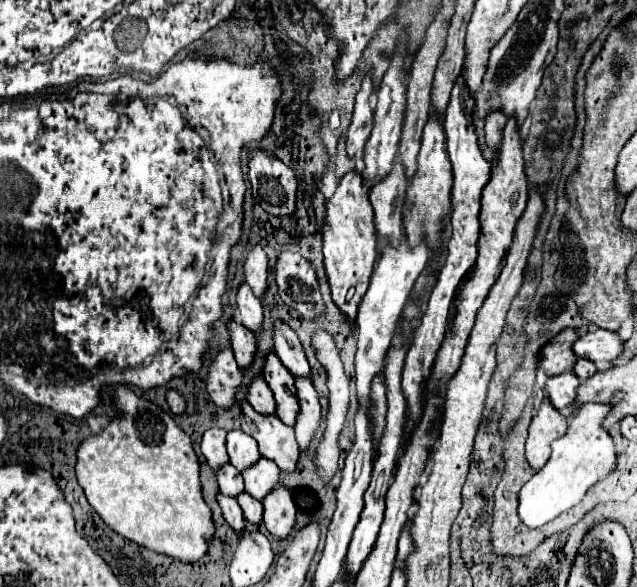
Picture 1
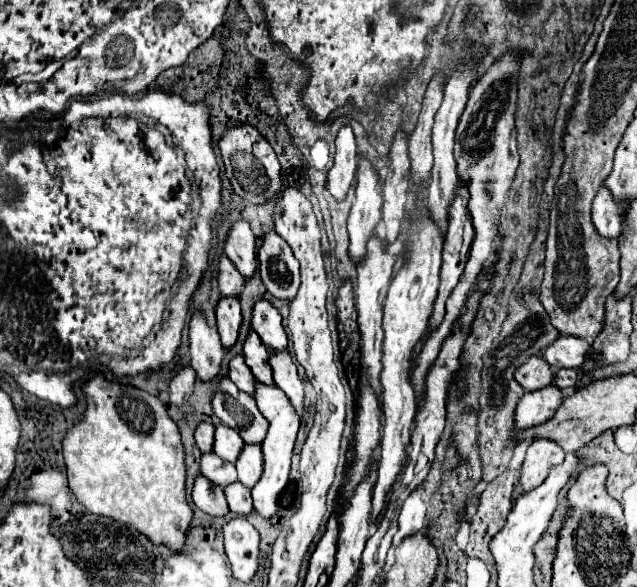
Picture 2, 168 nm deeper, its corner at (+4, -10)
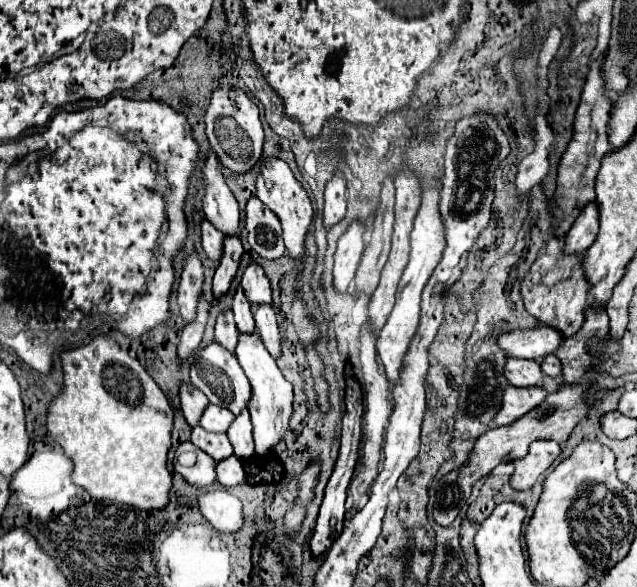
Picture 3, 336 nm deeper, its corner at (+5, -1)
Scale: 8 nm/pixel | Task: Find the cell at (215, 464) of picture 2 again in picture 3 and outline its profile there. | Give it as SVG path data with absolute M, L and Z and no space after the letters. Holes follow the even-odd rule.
M202 427L192 429L192 439L190 439L198 449L208 453L214 461L224 461L232 455L232 445L226 435L212 435L204 431Z

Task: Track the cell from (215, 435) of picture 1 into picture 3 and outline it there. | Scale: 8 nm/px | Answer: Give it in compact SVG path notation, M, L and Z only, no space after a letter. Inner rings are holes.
M182 385L180 387L180 403L182 403L182 413L186 417L186 421L192 427L200 425L200 415L204 413L204 409L208 407L208 399L206 395L202 395L196 387L192 385Z

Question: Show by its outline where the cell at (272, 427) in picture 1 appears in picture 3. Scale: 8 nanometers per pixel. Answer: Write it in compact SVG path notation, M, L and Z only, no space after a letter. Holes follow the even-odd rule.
M210 343L208 347L196 351L196 355L192 359L192 367L190 367L190 381L210 399L210 403L228 407L234 415L240 415L244 409L248 409L248 401L252 397L252 387L248 383L244 371L240 371L236 357L228 351L224 351L224 347L220 347L218 343Z

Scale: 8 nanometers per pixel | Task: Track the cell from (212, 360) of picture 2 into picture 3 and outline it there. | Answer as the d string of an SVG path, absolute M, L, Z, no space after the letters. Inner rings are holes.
M196 255L186 257L186 267L180 277L180 287L178 287L178 305L180 305L180 315L186 323L192 323L196 319L196 309L202 293L202 283L204 283L204 267Z

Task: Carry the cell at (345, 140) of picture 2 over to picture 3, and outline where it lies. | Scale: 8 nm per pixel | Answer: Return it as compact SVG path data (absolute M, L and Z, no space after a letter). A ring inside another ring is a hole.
M334 171L332 179L326 183L324 193L324 227L330 229L346 213L346 177Z

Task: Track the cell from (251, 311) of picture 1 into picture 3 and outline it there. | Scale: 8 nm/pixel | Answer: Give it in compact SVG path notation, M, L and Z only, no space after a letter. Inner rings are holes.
M208 221L202 223L202 247L208 259L218 265L224 253L224 235L220 235L220 231L216 231L216 227L212 227Z

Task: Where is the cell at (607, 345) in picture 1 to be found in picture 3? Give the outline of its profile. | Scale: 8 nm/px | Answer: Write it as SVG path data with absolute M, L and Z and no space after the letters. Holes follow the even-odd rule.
M540 325L528 331L510 331L500 335L500 347L508 353L508 357L522 357L542 361L546 355L552 355L562 343L564 335L548 325Z

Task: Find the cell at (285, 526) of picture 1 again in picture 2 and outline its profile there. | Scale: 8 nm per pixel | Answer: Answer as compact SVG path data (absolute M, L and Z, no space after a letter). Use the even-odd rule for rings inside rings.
M255 382L255 394L253 396L257 402L257 408L261 410L261 414L269 422L269 430L267 430L265 440L261 442L261 446L263 446L263 476L251 488L251 494L253 494L255 510L265 518L273 518L273 516L277 516L277 498L289 480L291 454L293 454L293 444L297 438L301 418L297 416L297 410L293 408L293 404L289 404L285 392L281 392L281 388L277 388L277 384Z

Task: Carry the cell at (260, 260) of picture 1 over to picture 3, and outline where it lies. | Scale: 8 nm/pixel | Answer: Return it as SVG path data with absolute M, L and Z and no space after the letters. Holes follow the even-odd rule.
M212 151L208 153L204 175L206 175L206 195L204 195L206 219L226 237L240 237L242 235L240 207L232 191L226 187L218 171L218 157Z

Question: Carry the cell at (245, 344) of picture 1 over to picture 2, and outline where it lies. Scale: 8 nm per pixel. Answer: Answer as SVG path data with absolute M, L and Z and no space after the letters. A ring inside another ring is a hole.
M223 296L215 308L217 314L217 330L225 348L233 346L237 340L237 330L241 326L241 308L239 298Z

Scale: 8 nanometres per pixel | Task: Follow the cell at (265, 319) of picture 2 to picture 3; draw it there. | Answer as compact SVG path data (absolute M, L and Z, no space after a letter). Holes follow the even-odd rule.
M250 265L242 277L242 289L252 305L272 305L272 289L262 267Z

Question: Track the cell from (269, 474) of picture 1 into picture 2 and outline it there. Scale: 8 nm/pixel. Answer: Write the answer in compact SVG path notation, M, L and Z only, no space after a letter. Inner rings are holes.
M243 444L241 456L237 456L235 466L237 466L239 482L247 488L253 488L261 478L261 468L263 468L261 444Z

